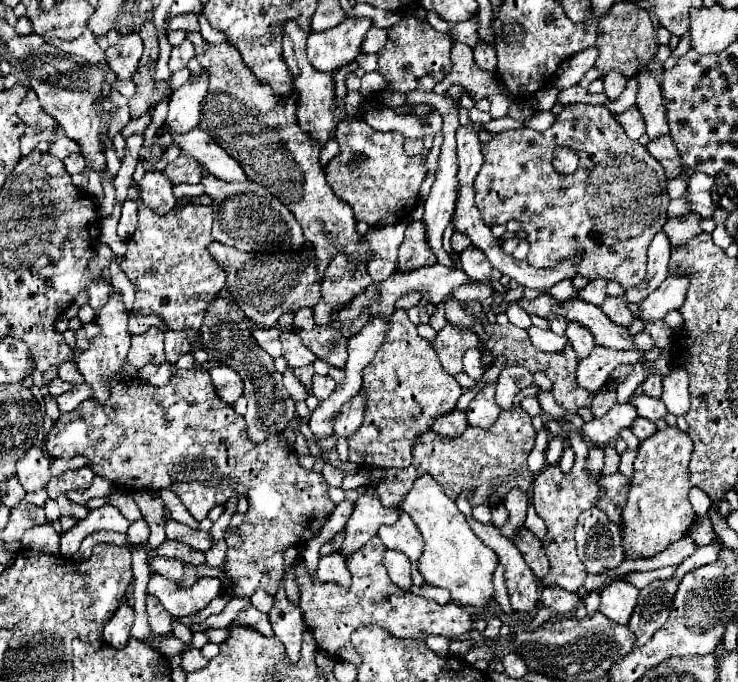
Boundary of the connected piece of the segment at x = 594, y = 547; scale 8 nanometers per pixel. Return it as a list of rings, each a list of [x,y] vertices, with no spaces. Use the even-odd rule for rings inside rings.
[[[596,507],[584,511],[578,519],[576,549],[592,575],[616,569],[624,561],[620,529]]]

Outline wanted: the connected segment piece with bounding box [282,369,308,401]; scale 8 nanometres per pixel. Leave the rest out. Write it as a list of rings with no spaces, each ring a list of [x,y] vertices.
[[[286,369],[282,377],[284,377],[284,387],[288,389],[290,397],[292,397],[294,401],[306,401],[306,397],[308,397],[308,391],[304,389],[304,385],[302,385],[300,381],[296,381],[296,377],[294,377],[292,369]]]

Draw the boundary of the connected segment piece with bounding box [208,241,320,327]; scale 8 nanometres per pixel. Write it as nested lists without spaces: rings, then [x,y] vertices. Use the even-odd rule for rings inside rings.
[[[212,241],[208,245],[212,259],[222,265],[228,277],[228,291],[244,311],[246,319],[262,327],[274,327],[278,317],[292,309],[294,313],[302,307],[314,307],[320,299],[320,281],[316,279],[316,261],[310,265],[306,253],[288,255],[262,255],[242,253],[234,247]]]

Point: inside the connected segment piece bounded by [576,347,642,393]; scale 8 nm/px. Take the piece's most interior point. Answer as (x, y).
(592, 373)

